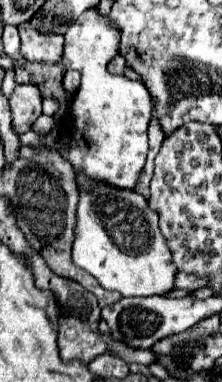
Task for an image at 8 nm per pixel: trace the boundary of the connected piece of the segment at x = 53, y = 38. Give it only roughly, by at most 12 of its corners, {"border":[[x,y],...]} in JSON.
{"border":[[20,24],[28,62],[58,62],[64,36]]}

